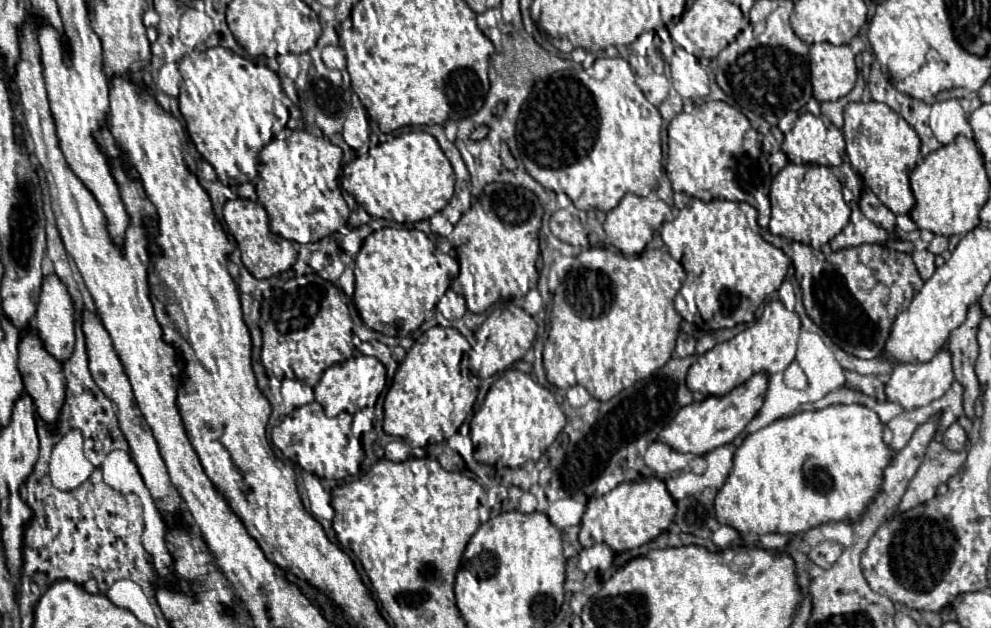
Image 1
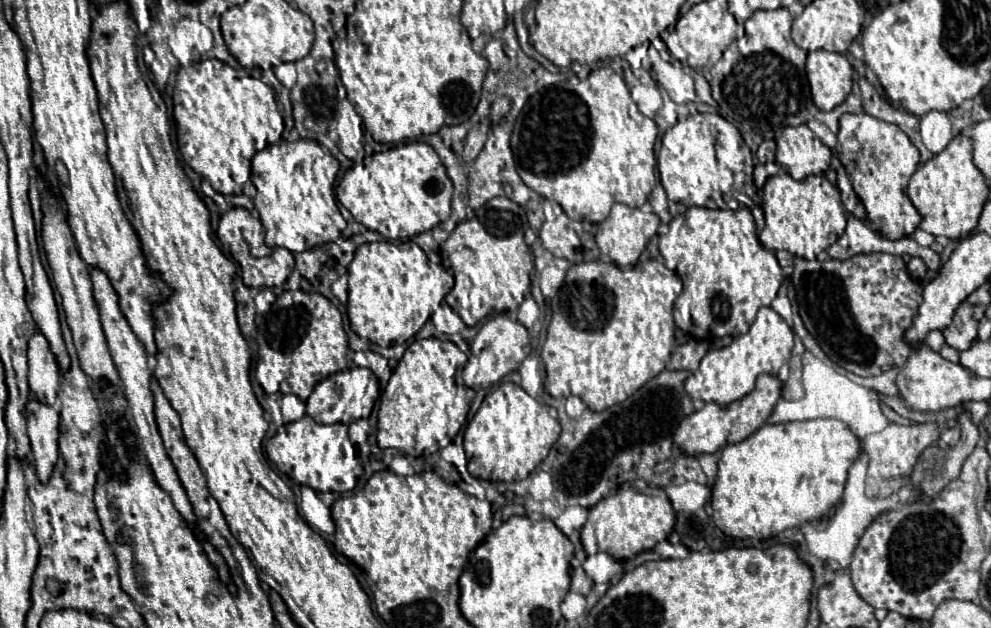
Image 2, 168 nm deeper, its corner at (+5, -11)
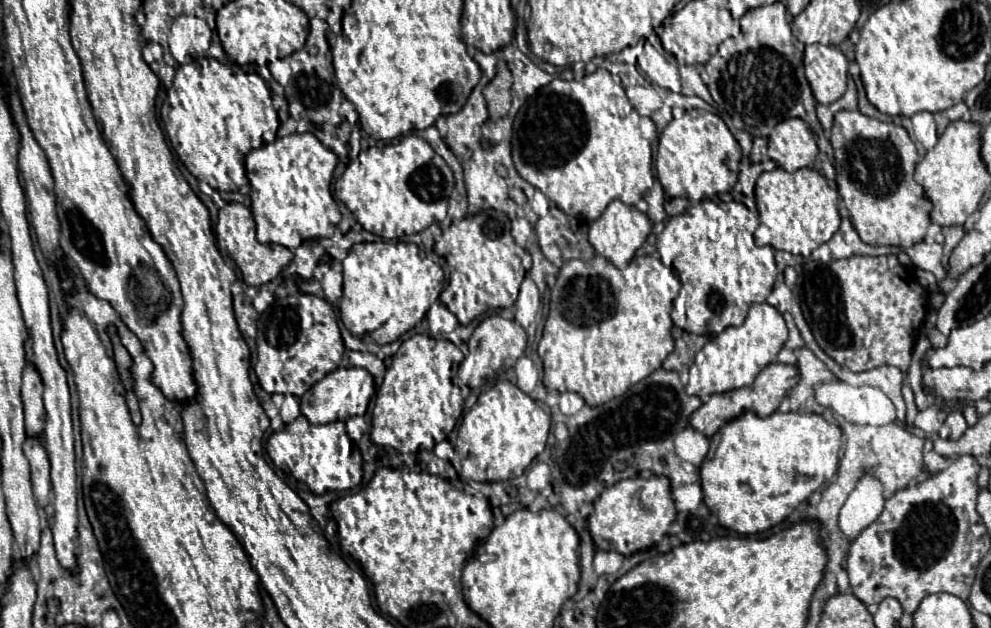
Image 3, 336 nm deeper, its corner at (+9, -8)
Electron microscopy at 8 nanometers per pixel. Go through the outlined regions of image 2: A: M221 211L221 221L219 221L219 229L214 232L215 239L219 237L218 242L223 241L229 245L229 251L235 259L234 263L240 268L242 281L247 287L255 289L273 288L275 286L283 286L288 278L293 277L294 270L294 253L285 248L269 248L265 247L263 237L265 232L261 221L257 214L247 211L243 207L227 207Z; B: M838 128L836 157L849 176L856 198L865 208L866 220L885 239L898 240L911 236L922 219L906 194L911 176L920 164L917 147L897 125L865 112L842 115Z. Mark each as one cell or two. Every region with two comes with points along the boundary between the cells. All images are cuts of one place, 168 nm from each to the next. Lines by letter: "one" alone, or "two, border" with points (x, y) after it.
A: one
B: one

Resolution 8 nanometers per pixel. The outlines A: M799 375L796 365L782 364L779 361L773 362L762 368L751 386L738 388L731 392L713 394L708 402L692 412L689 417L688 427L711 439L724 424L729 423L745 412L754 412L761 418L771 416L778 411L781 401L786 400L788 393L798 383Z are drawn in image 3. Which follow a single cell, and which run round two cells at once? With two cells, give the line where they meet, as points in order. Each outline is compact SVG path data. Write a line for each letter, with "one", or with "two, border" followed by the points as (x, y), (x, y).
A: one

